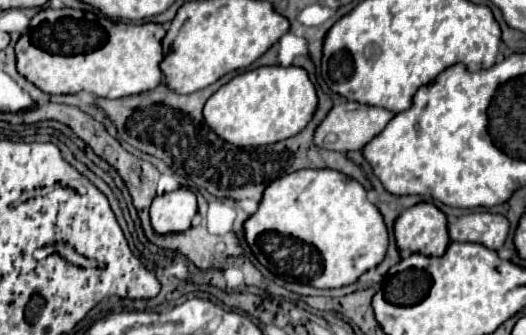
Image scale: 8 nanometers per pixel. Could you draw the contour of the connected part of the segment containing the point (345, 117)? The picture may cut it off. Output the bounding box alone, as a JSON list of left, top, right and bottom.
[314,102,396,152]

